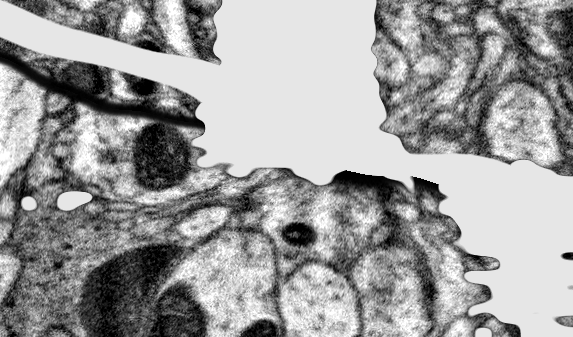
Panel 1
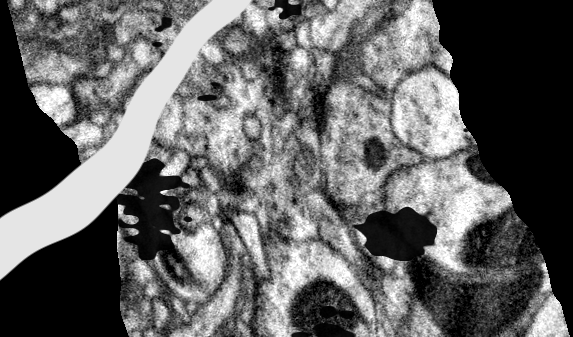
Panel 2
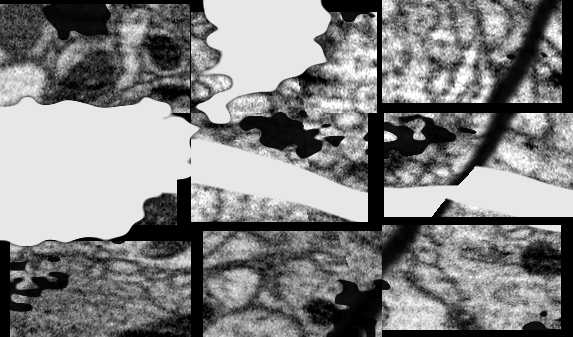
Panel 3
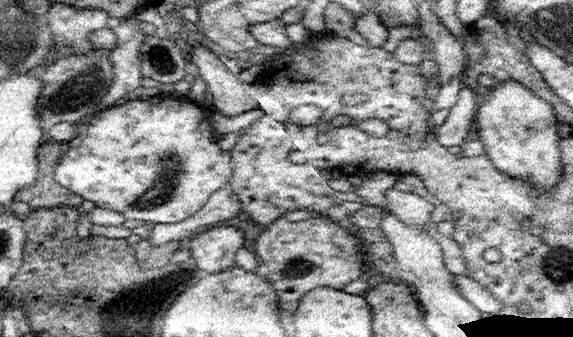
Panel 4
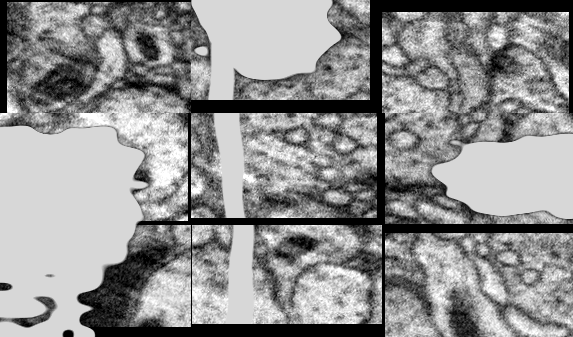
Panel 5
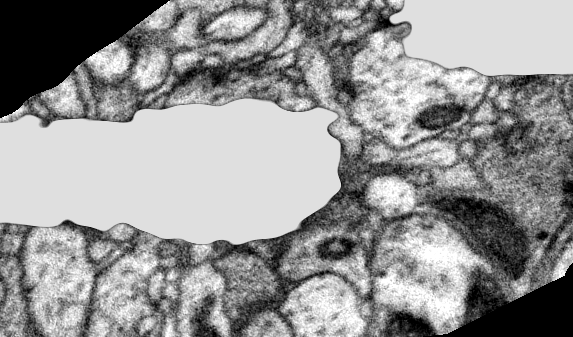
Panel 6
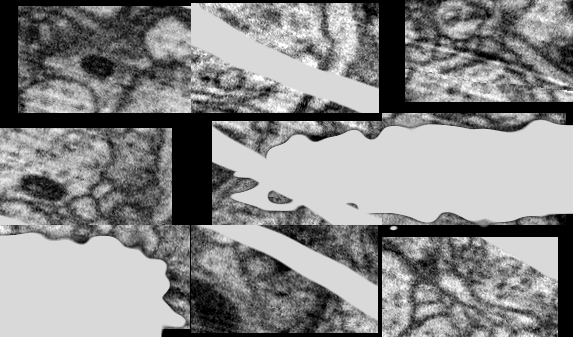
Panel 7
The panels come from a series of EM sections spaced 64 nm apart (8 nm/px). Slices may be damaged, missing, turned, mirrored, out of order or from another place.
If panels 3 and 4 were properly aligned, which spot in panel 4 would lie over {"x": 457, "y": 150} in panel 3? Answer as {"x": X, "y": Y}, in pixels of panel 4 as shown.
{"x": 427, "y": 160}

